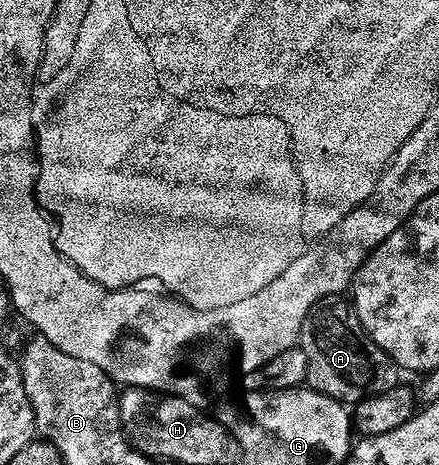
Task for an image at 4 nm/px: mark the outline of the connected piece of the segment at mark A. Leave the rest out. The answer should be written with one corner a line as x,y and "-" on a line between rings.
344,296
323,298
308,309
302,320
299,346
306,352
306,376
304,381
310,390
317,390
319,394
330,396
334,400
345,404
355,404
372,394
381,394
396,386
402,377
402,371
396,362
362,328
356,311
352,309
351,301

